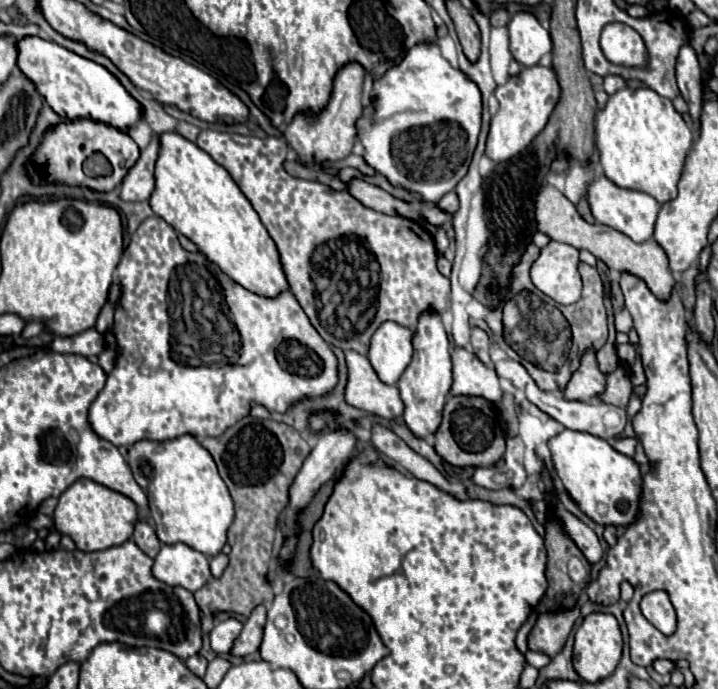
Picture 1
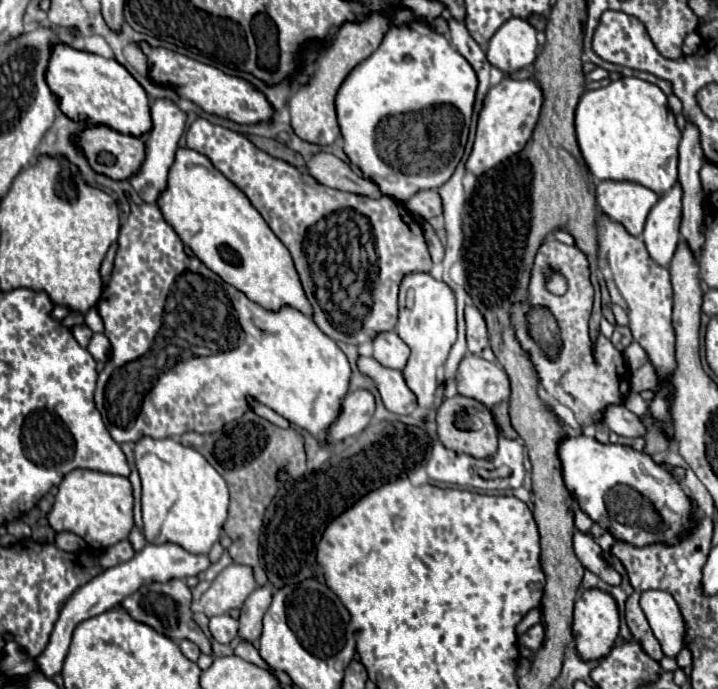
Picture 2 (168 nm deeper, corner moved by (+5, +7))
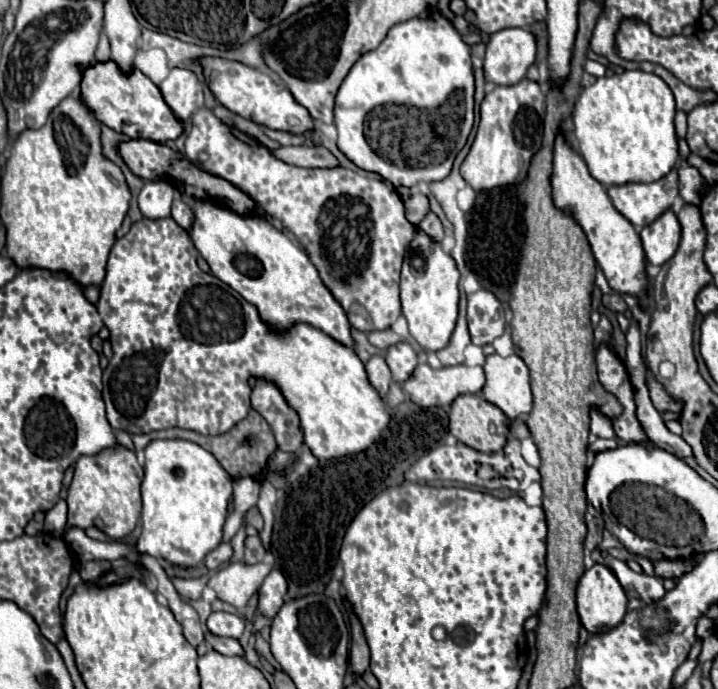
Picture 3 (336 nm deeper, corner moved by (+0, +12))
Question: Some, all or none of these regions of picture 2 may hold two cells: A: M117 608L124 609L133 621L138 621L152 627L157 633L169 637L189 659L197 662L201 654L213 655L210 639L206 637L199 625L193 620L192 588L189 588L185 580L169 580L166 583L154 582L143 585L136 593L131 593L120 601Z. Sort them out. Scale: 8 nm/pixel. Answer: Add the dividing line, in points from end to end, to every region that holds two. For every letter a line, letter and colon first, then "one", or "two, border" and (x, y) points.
A: two, border (177, 643), (184, 639), (190, 640), (202, 653)

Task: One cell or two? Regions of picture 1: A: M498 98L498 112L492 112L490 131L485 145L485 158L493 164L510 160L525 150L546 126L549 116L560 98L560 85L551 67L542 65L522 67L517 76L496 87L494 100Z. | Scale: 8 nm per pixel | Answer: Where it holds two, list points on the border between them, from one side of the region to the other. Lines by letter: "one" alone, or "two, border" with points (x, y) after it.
A: one

